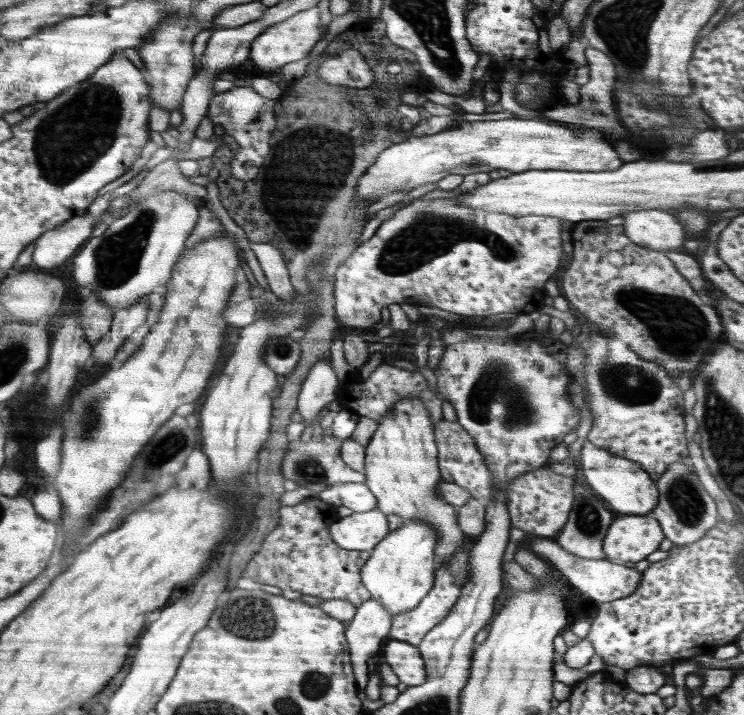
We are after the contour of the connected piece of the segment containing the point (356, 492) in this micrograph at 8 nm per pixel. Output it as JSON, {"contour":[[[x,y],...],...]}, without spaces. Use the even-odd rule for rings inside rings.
{"contour":[[[338,483],[316,494],[316,498],[323,500],[334,508],[346,506],[354,513],[368,512],[377,508],[377,498],[370,492],[365,483]]]}

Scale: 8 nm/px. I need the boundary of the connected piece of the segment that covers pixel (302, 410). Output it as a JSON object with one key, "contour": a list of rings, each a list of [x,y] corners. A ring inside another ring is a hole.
{"contour":[[[326,358],[314,364],[302,383],[297,400],[297,410],[306,427],[311,426],[310,422],[315,419],[316,415],[329,402],[335,400],[339,380],[330,362],[331,358]]]}

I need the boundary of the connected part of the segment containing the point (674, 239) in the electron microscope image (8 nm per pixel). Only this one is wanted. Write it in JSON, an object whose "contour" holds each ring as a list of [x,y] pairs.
{"contour":[[[662,210],[630,212],[621,218],[627,237],[644,248],[675,251],[688,239],[686,228],[675,215]]]}

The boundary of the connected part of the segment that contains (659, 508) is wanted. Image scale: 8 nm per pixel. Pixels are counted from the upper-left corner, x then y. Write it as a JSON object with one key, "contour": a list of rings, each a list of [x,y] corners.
{"contour":[[[675,462],[656,480],[659,501],[650,513],[663,530],[665,538],[676,546],[698,542],[718,521],[719,514],[715,500],[704,490],[701,481],[685,462]]]}

